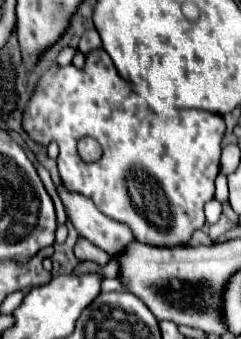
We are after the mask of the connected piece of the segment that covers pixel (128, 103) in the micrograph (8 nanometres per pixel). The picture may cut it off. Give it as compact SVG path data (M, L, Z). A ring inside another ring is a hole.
M93 49L85 55L85 65L83 69L77 69L75 65L67 65L67 67L51 67L49 71L45 71L41 77L39 77L39 83L29 99L29 103L25 105L25 111L23 111L23 131L35 141L35 135L39 135L41 143L43 145L49 145L51 141L55 141L59 145L59 159L57 159L57 165L59 165L59 175L61 175L61 181L63 181L63 187L67 187L67 191L71 193L81 193L85 195L87 199L91 199L95 203L95 207L105 213L107 217L115 219L115 221L121 221L125 225L131 227L133 235L137 241L141 243L147 243L147 245L157 245L157 247L177 247L177 245L187 245L193 231L201 229L205 225L205 213L203 213L203 205L207 201L213 199L215 195L215 177L219 175L219 157L221 157L221 137L225 133L225 121L221 115L215 115L215 113L209 113L209 111L193 111L193 109L185 109L185 111L177 111L177 115L173 117L161 117L157 113L153 113L151 109L147 107L137 107L137 93L129 87L129 83L125 83L125 79L119 77L117 69L113 67L113 61L109 59L109 55L105 53L105 49ZM81 137L93 137L99 141L101 149L103 149L103 155L97 163L83 163L79 153L77 153L77 141Z

